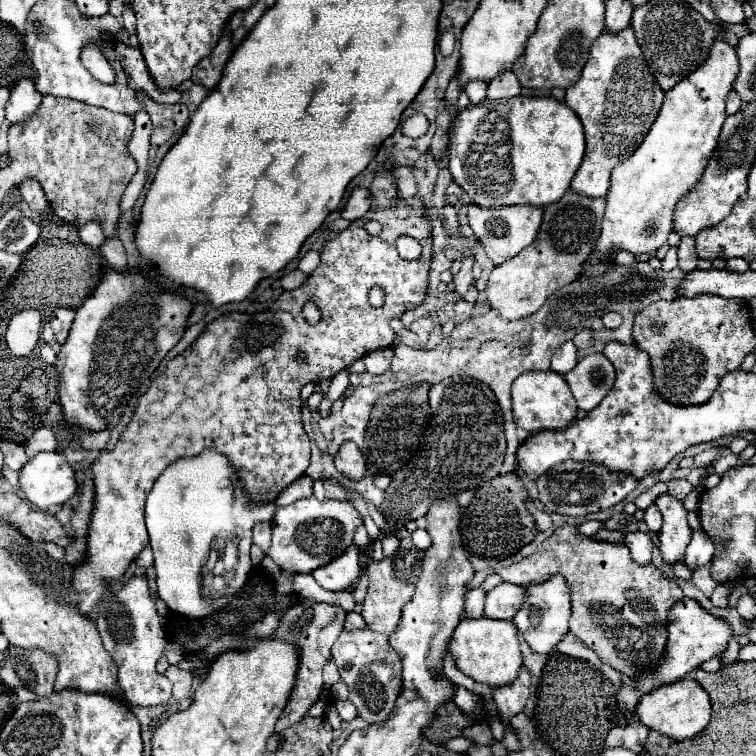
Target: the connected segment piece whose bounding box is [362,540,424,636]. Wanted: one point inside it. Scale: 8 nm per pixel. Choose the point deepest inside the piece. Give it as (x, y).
(392, 583)

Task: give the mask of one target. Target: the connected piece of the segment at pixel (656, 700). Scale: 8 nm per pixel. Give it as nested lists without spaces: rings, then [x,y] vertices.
[[[678,680],[674,684],[662,684],[662,688],[644,694],[636,706],[636,714],[640,716],[640,722],[650,730],[658,730],[664,736],[682,742],[694,738],[708,726],[712,718],[712,706],[706,690],[698,682]]]

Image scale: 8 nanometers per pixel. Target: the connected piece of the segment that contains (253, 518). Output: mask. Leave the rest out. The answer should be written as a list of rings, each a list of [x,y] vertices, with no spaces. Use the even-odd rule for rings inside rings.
[[[216,450],[170,464],[146,500],[146,528],[154,552],[158,594],[168,608],[192,620],[224,610],[252,572],[250,528],[258,520],[270,520],[272,508],[274,504],[258,506],[244,496],[228,458]],[[224,544],[236,550],[232,564],[224,560]]]

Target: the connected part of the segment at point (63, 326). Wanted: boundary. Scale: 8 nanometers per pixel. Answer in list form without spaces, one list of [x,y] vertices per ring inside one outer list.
[[[56,308],[54,310],[54,318],[50,320],[50,324],[52,324],[54,338],[58,344],[64,344],[72,320],[74,320],[74,310],[70,310],[70,308]]]

